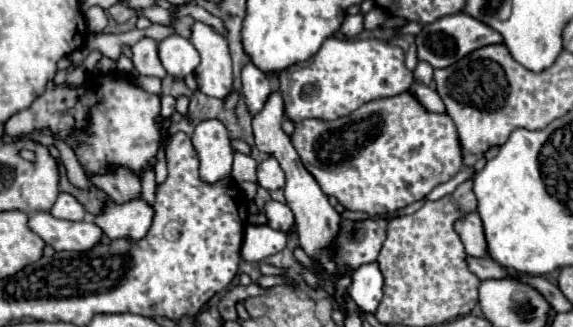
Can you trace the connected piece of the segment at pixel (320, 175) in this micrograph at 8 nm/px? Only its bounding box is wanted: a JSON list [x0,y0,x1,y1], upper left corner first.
[292,92,462,216]

